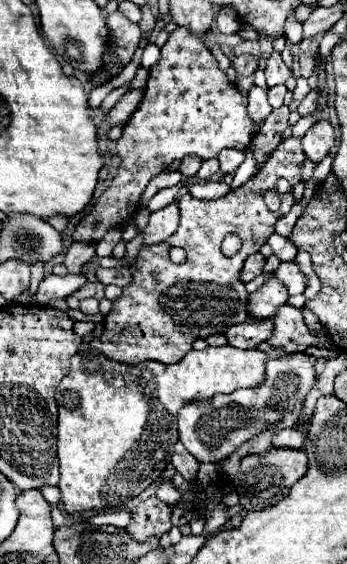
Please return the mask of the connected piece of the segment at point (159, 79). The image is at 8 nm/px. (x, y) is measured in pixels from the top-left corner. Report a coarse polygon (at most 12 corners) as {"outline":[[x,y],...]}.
{"outline":[[178,27],[116,141],[112,185],[74,227],[98,243],[186,155],[252,139],[248,99]]}

